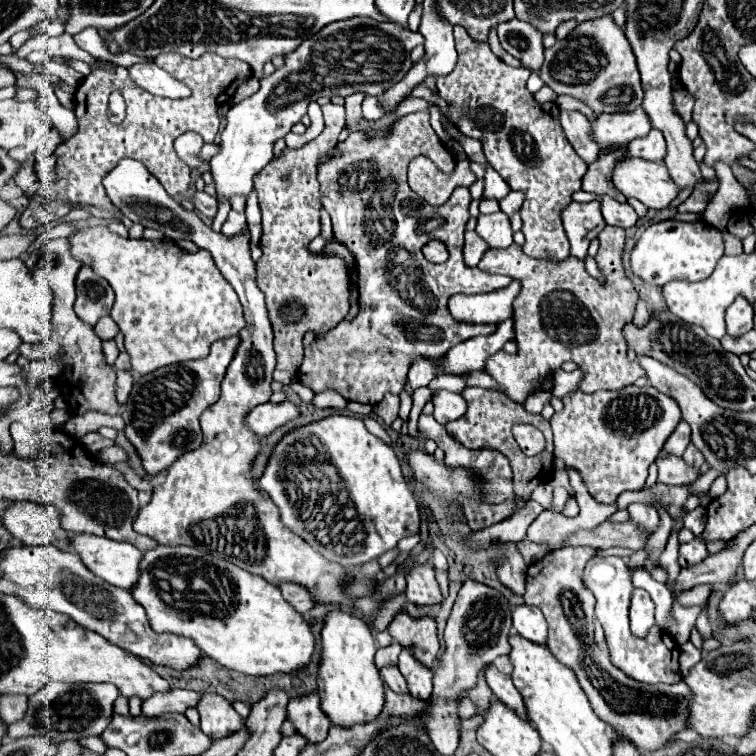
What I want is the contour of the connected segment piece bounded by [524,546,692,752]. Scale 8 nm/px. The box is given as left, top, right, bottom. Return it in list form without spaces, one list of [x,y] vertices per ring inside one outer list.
[[[576,546],[560,548],[538,560],[528,568],[524,602],[542,610],[548,622],[548,648],[556,660],[574,670],[578,684],[584,688],[596,716],[610,724],[614,732],[628,738],[640,752],[662,748],[678,730],[686,728],[688,700],[692,694],[684,682],[680,684],[640,684],[630,680],[612,666],[608,650],[600,648],[594,640],[594,594],[584,586],[582,574],[590,558],[596,556],[594,548]]]

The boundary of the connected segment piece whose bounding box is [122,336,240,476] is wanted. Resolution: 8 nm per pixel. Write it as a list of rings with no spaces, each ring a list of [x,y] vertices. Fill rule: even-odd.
[[[238,336],[218,340],[212,344],[206,358],[158,368],[156,372],[144,374],[134,382],[128,402],[122,406],[122,418],[126,422],[124,434],[142,458],[142,468],[148,476],[164,472],[178,456],[188,450],[196,450],[202,444],[198,418],[220,398],[220,382],[238,344]]]

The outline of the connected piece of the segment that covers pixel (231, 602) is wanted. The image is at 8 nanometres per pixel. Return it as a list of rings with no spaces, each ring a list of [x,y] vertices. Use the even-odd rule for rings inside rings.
[[[158,546],[144,552],[144,560],[140,562],[140,580],[136,588],[132,588],[132,596],[146,608],[154,632],[172,632],[192,638],[206,656],[248,676],[294,674],[306,668],[314,654],[316,640],[310,632],[310,624],[284,600],[278,586],[196,548]]]

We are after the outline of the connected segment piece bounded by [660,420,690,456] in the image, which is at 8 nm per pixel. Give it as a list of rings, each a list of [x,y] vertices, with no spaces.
[[[682,420],[682,422],[678,424],[678,428],[672,432],[672,436],[666,440],[660,456],[682,456],[688,444],[690,444],[690,428],[688,428],[688,424]]]

